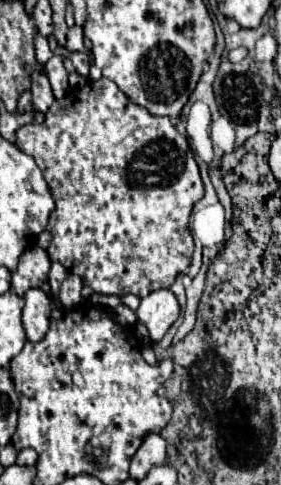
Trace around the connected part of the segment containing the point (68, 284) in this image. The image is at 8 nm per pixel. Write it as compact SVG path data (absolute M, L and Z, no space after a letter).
M68 274L60 286L60 302L64 304L66 310L84 302L80 290L82 290L82 278L76 274Z

